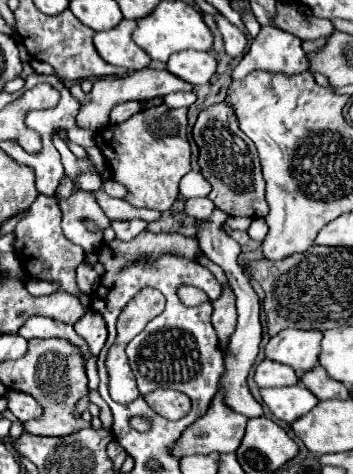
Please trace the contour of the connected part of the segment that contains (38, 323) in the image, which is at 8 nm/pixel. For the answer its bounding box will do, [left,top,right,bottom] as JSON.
[18,316,90,360]

